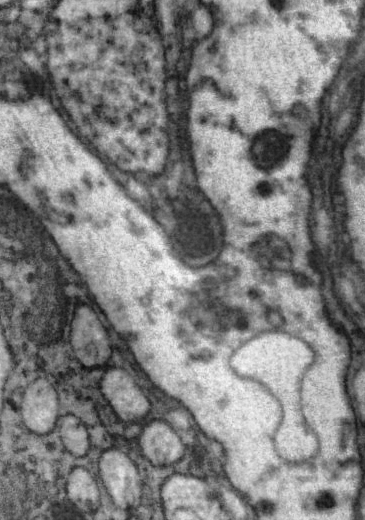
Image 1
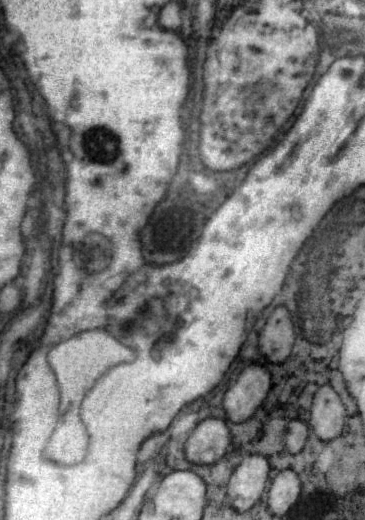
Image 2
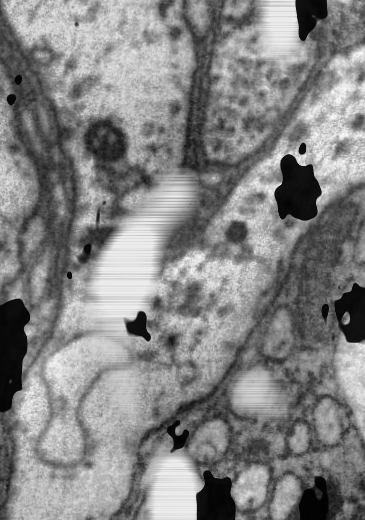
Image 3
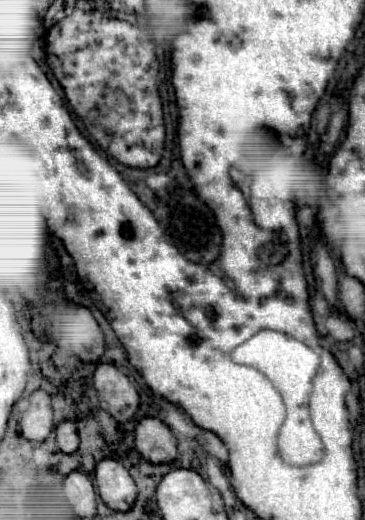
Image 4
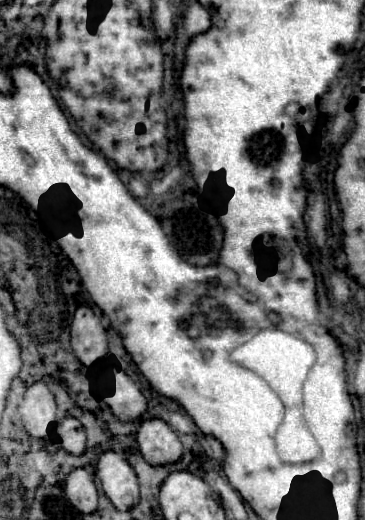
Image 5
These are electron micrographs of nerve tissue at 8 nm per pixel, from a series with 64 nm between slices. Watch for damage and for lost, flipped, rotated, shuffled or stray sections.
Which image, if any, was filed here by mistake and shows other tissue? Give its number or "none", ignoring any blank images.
none

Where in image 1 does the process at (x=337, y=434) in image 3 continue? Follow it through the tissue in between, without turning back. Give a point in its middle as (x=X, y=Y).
(x=40, y=414)

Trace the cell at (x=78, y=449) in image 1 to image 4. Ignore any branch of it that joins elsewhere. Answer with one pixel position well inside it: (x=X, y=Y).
(x=67, y=438)

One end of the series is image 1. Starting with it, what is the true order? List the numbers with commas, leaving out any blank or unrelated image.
1, 5, 2, 4, 3

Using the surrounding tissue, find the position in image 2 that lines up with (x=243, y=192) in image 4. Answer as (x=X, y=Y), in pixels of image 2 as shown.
(x=121, y=192)

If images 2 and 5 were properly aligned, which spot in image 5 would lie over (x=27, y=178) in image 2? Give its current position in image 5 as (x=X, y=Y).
(x=337, y=178)

